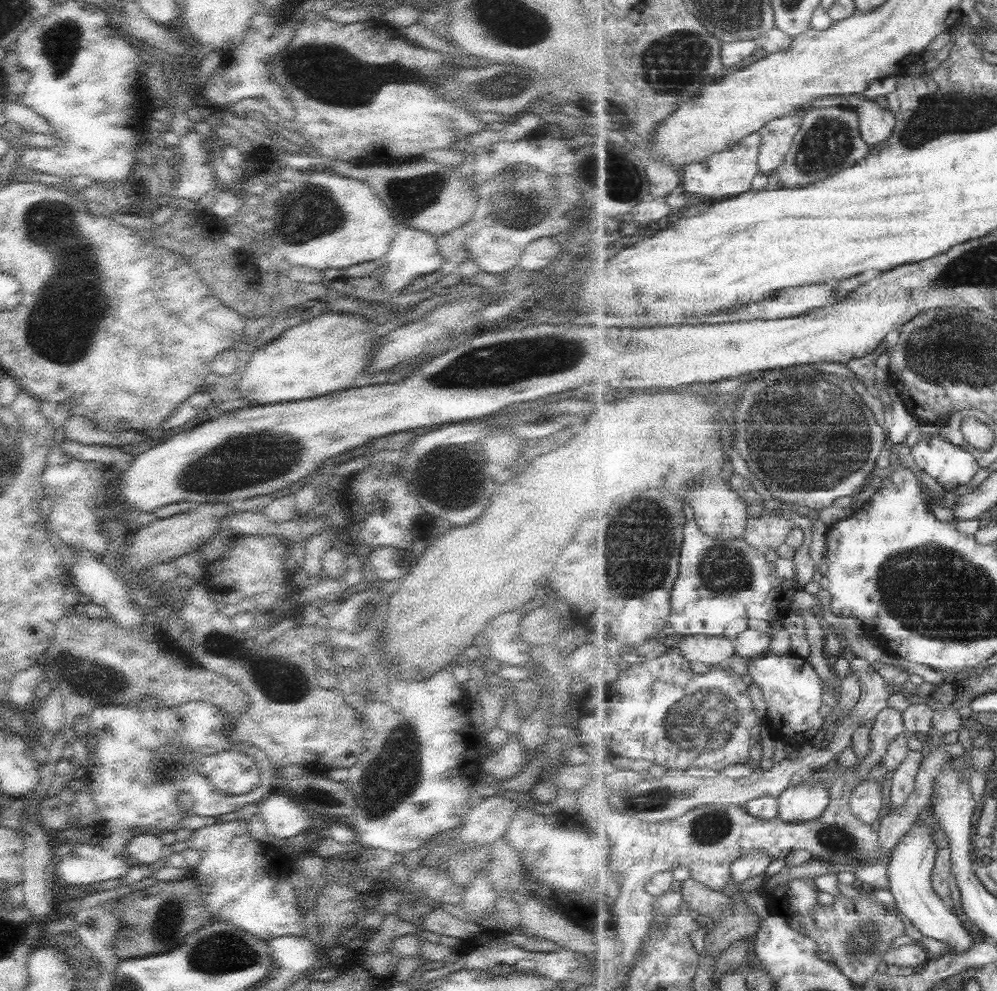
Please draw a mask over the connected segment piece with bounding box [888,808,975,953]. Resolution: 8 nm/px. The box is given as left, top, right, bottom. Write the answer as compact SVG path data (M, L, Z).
M929 808L929 818L923 820L919 826L914 826L900 845L891 852L888 864L888 892L894 897L898 910L903 913L927 938L935 938L947 945L946 953L967 952L975 944L963 922L955 915L949 901L941 898L933 889L932 872L936 868L936 860L940 847L936 843L933 831L941 831L941 822Z

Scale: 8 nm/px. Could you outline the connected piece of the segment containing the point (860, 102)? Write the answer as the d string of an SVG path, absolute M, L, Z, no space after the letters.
M861 94L848 95L848 101L849 106L858 112L859 130L870 148L890 139L896 127L896 116L890 110L885 110L875 99L865 99Z

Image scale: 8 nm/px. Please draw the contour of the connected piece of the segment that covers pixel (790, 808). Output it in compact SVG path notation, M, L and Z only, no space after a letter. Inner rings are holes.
M820 776L818 782L792 786L785 790L778 799L779 815L783 822L809 822L817 820L832 803L829 792L829 780Z

